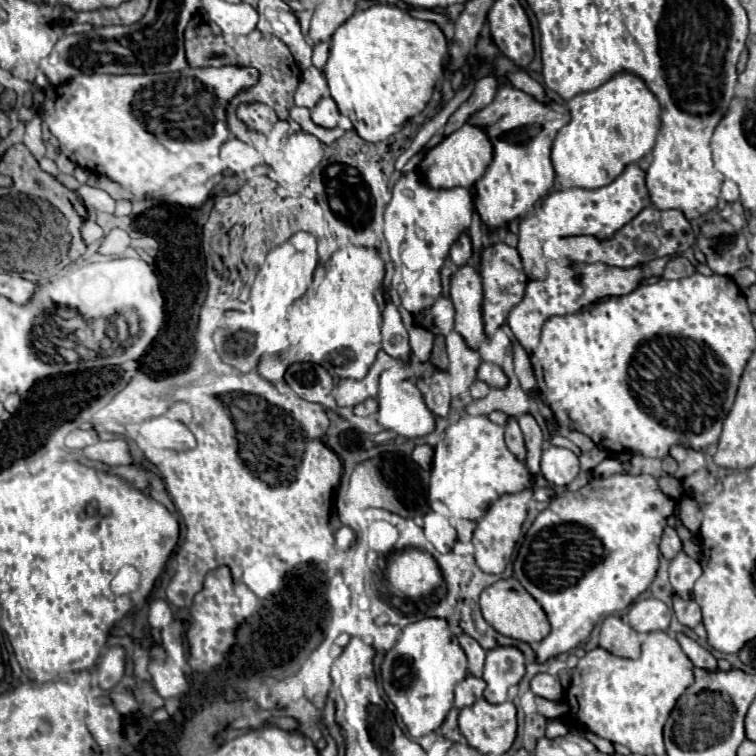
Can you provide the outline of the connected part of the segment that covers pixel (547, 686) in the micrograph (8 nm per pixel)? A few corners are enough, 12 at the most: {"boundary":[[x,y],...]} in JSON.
{"boundary":[[537,674],[531,692],[545,700],[561,700],[563,688],[557,676]]}

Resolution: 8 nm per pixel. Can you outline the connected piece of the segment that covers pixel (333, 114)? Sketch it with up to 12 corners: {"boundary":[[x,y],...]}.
{"boundary":[[325,96],[311,110],[315,124],[335,128],[341,114],[335,100]]}

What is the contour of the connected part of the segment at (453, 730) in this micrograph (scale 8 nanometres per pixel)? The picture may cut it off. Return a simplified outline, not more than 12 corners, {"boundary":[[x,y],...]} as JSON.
{"boundary":[[459,710],[447,714],[441,734],[451,742],[463,742],[457,716]]}

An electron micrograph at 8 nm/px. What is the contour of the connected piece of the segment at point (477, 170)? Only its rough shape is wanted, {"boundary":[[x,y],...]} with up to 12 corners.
{"boundary":[[465,124],[425,154],[433,188],[469,188],[491,164],[493,144]]}

